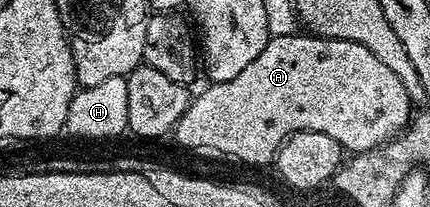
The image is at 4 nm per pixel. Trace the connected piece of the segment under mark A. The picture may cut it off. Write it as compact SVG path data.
M294 33L292 35L270 38L269 43L259 53L259 57L247 65L241 73L236 74L229 81L223 81L222 83L210 82L206 91L201 91L198 95L196 92L190 98L189 107L183 113L183 117L179 117L177 122L175 136L177 135L178 145L186 147L189 151L218 151L219 154L226 155L229 159L238 159L241 163L250 163L253 167L261 167L264 163L272 164L282 143L297 131L327 133L327 137L332 137L335 141L339 141L339 145L346 152L356 153L375 150L377 147L384 146L389 140L396 138L409 126L411 100L407 89L403 89L403 81L399 81L399 77L395 77L395 73L391 73L391 69L387 69L387 65L383 65L383 61L379 61L379 57L375 57L375 53L371 53L371 49L367 49L367 45L359 45L355 41L347 41L346 39L327 39L316 33L305 34L309 35Z

